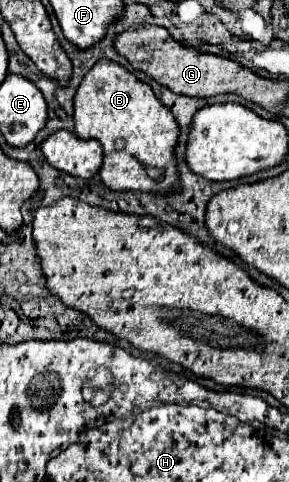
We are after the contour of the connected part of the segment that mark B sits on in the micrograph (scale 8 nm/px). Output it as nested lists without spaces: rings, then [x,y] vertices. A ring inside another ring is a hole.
[[[102,59],[98,61],[84,77],[76,99],[74,99],[74,123],[76,135],[80,139],[96,139],[104,147],[104,163],[100,169],[100,179],[106,187],[114,191],[142,191],[168,195],[170,191],[180,189],[180,173],[176,167],[176,145],[180,137],[180,127],[172,119],[172,113],[156,99],[152,87],[142,83],[136,75],[132,75],[122,65]]]

